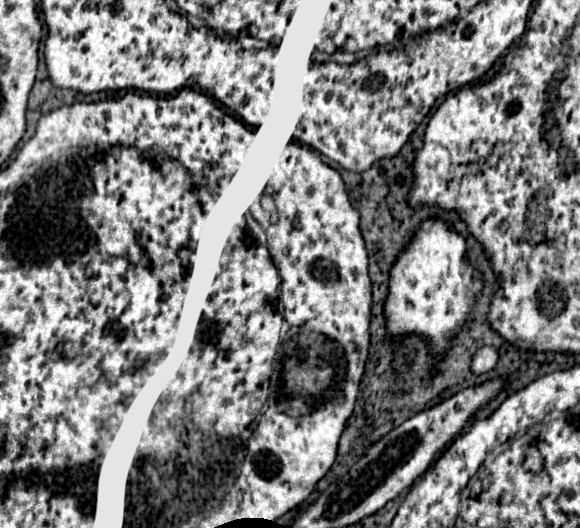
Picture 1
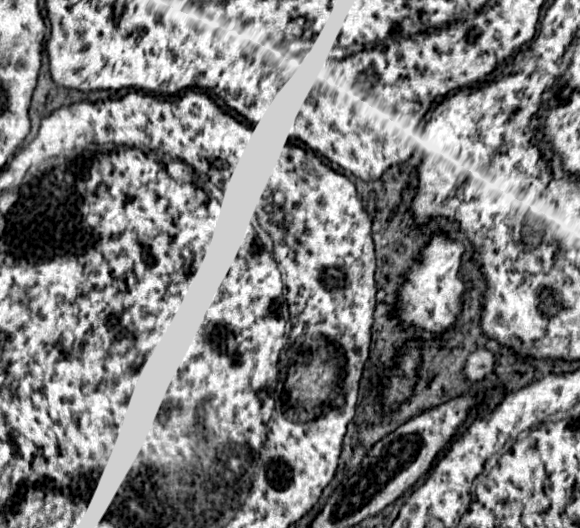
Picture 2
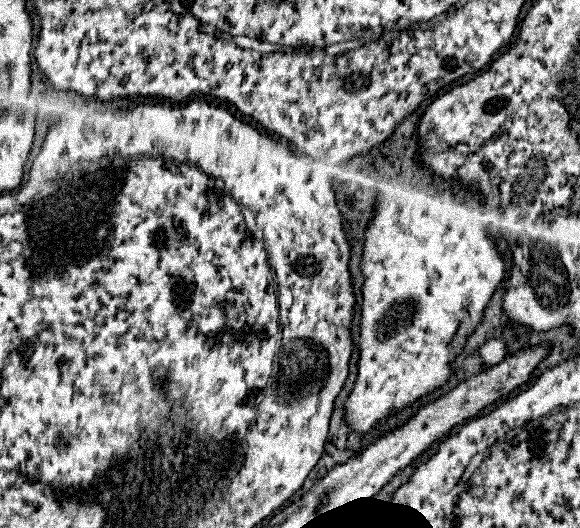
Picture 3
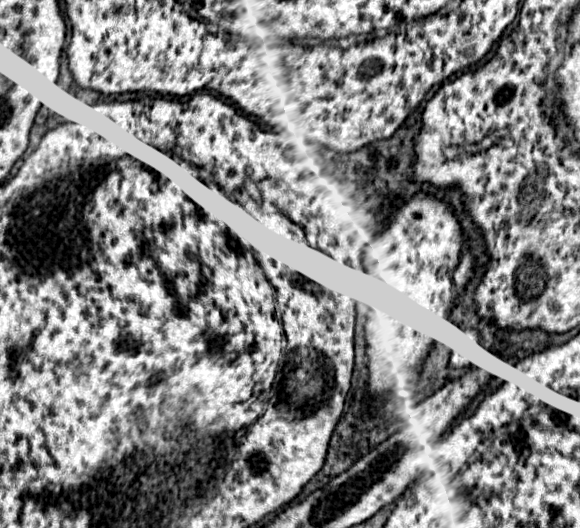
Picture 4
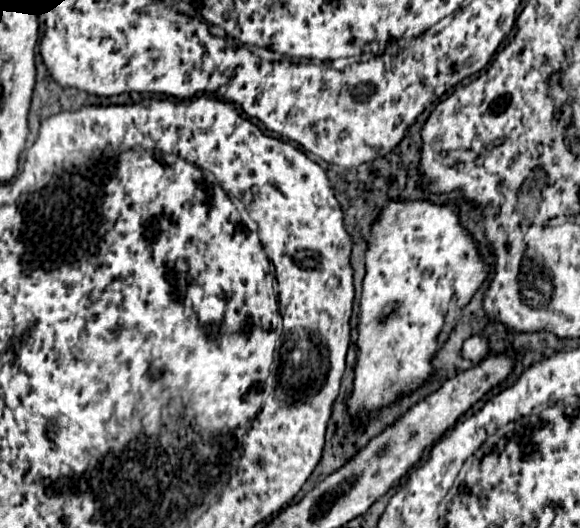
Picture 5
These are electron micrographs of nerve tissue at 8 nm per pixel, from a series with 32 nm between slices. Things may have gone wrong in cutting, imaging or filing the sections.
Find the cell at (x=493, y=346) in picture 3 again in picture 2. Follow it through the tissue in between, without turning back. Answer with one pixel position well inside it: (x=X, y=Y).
(x=480, y=363)

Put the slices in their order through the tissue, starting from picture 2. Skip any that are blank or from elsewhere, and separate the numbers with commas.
2, 1, 4, 5, 3

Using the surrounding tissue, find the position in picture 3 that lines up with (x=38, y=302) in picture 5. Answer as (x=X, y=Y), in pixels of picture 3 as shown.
(x=49, y=304)

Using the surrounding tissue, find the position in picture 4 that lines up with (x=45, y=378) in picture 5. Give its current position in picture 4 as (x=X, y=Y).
(x=46, y=392)

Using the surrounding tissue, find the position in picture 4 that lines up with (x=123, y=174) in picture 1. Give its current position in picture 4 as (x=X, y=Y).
(x=124, y=184)

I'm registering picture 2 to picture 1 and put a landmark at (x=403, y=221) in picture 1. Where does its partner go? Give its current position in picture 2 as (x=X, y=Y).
(x=411, y=226)

